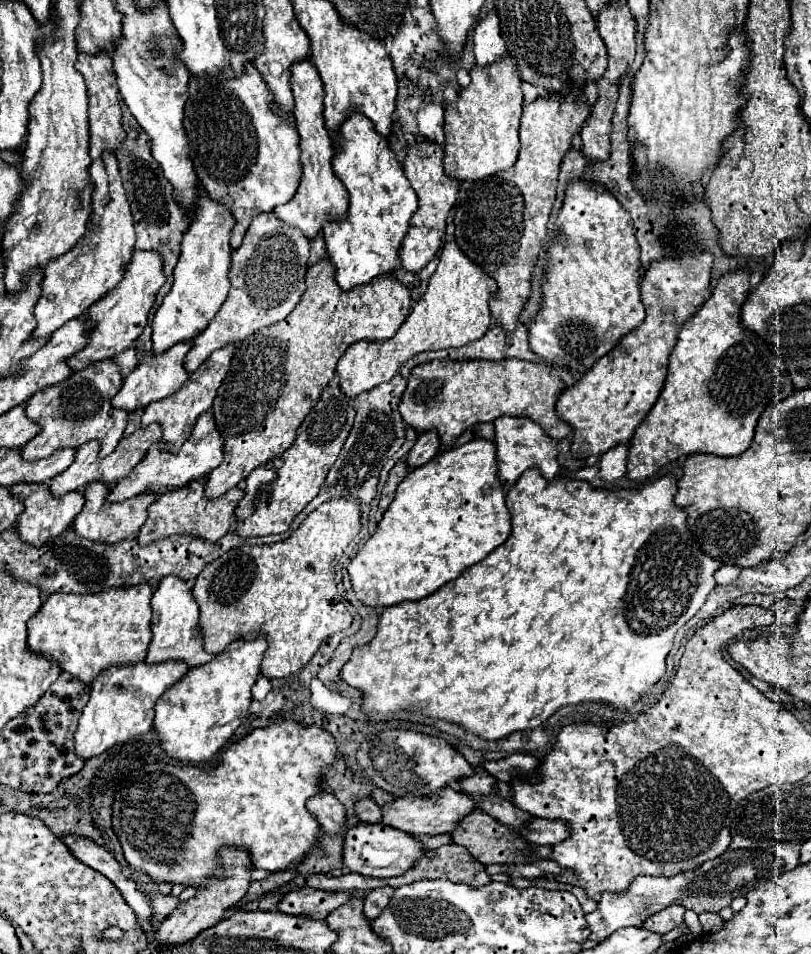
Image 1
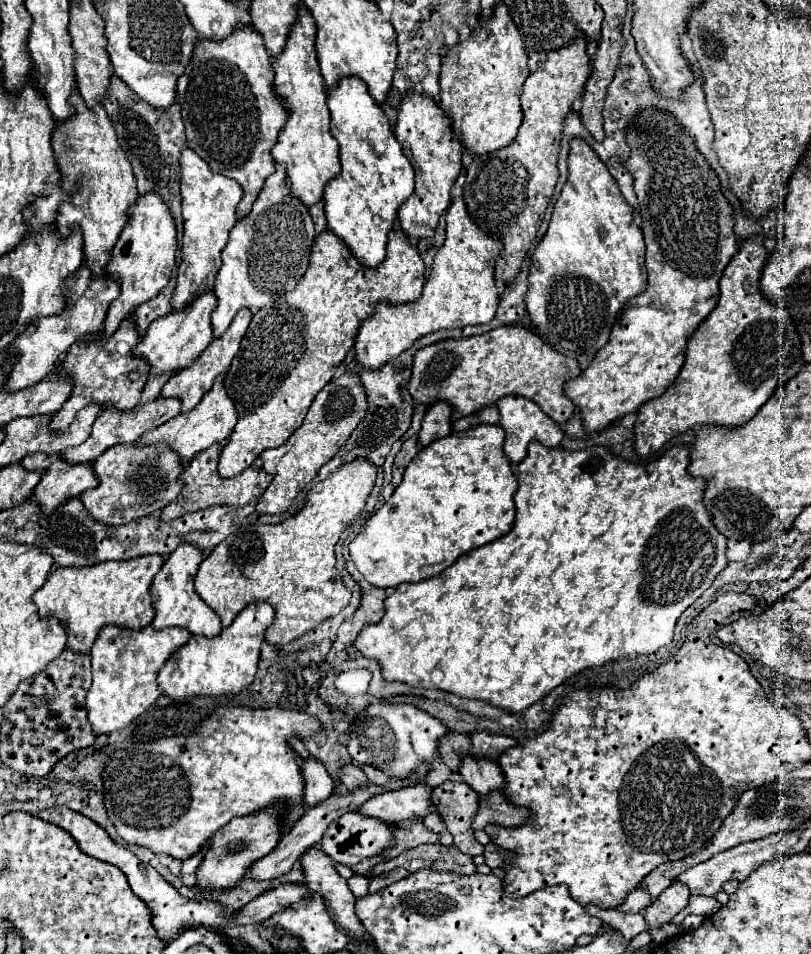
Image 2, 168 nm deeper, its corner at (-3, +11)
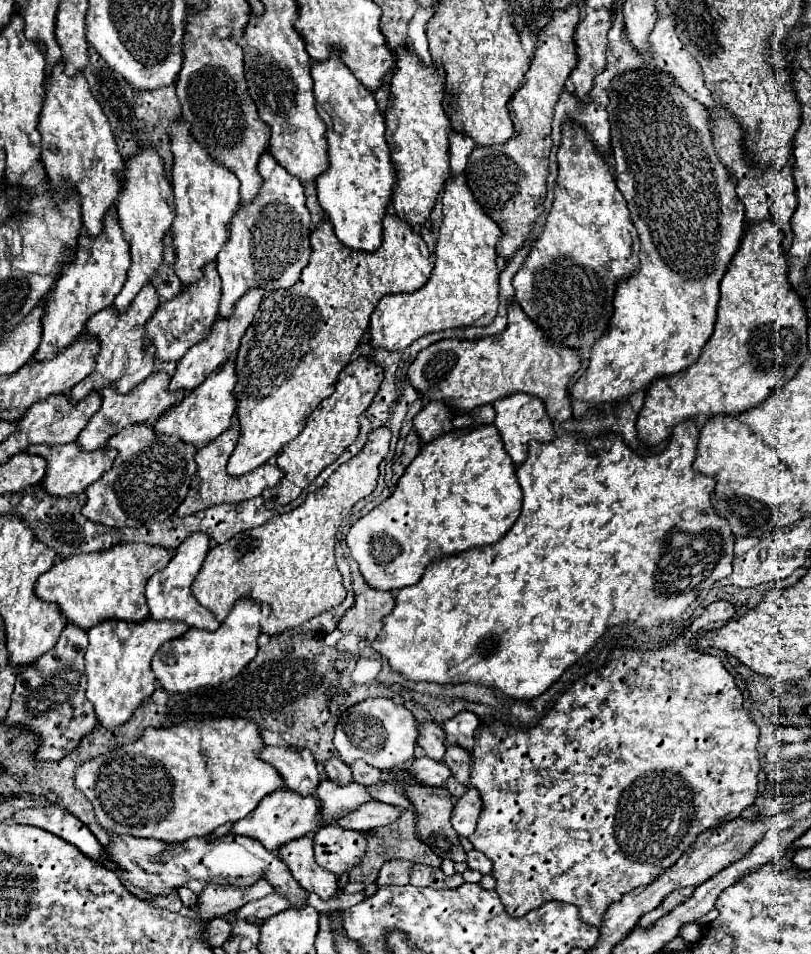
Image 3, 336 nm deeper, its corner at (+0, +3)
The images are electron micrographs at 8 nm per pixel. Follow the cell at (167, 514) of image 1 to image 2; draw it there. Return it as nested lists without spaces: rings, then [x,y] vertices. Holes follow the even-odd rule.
[[[225,443],[221,445],[211,445],[209,449],[205,449],[205,453],[197,453],[197,457],[193,457],[193,461],[185,467],[181,479],[185,483],[183,491],[179,493],[179,497],[169,503],[163,513],[161,513],[161,521],[173,521],[185,513],[191,513],[191,511],[199,511],[199,509],[207,509],[209,505],[247,505],[251,501],[257,501],[259,495],[267,489],[271,477],[269,473],[265,473],[263,469],[245,469],[243,473],[231,477],[231,479],[223,479],[219,477],[217,473],[217,461],[219,461],[219,455],[221,455],[221,449],[223,449]]]

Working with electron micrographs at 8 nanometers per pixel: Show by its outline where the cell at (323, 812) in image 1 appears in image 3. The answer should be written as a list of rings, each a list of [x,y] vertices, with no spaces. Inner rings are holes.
[[[266,745],[260,753],[260,759],[268,761],[278,769],[288,789],[300,795],[314,795],[320,785],[320,771],[318,765],[308,749],[280,749]]]

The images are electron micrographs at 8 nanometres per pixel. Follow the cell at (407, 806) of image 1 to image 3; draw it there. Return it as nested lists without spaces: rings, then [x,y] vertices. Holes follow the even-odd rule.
[[[370,801],[366,805],[362,805],[362,809],[358,809],[358,813],[350,813],[350,817],[342,817],[342,821],[338,821],[338,825],[344,829],[366,833],[370,829],[394,823],[400,817],[400,813],[402,811],[394,805]]]

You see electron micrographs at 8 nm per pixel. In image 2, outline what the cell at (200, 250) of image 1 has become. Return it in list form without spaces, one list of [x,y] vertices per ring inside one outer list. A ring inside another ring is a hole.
[[[183,149],[181,157],[181,209],[185,219],[183,233],[183,261],[177,271],[177,287],[173,293],[173,309],[187,307],[199,293],[211,291],[215,275],[221,267],[221,249],[229,241],[229,233],[237,223],[237,203],[243,197],[243,189],[235,179],[211,171],[209,163],[203,161],[193,149]]]

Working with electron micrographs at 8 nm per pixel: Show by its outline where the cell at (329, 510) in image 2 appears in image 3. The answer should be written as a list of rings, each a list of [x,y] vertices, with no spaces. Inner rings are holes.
[[[376,429],[374,433],[370,433],[364,449],[348,463],[340,465],[318,491],[308,493],[306,501],[300,507],[276,515],[270,521],[266,521],[262,527],[254,527],[250,531],[238,533],[230,541],[210,549],[200,573],[192,583],[192,593],[198,599],[198,603],[210,609],[214,617],[222,623],[238,599],[250,597],[256,601],[266,601],[272,609],[270,617],[264,621],[264,628],[261,628],[266,635],[280,635],[288,629],[296,629],[302,623],[310,621],[312,617],[338,607],[346,597],[346,589],[342,585],[342,577],[334,561],[336,531],[342,525],[344,517],[352,511],[352,507],[376,489],[378,465],[388,455],[388,443],[390,443],[390,429]]]

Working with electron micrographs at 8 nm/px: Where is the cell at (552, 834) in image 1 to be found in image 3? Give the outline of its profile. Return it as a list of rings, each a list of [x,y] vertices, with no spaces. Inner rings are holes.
[[[470,787],[456,801],[456,807],[452,813],[452,827],[456,829],[458,835],[470,837],[470,833],[474,833],[476,829],[476,819],[480,813],[482,813],[482,797],[474,787]]]

